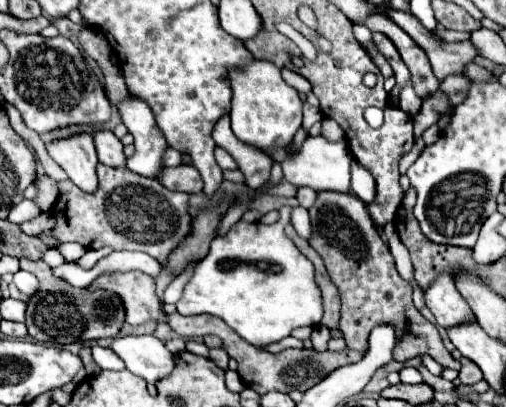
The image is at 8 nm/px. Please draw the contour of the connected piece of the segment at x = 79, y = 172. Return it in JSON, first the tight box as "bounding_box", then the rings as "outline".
{"bounding_box":[47,134,97,192],"outline":[[[75,134],[47,144],[49,156],[67,172],[69,180],[85,192],[95,192],[97,186],[97,154],[91,134]]]}

